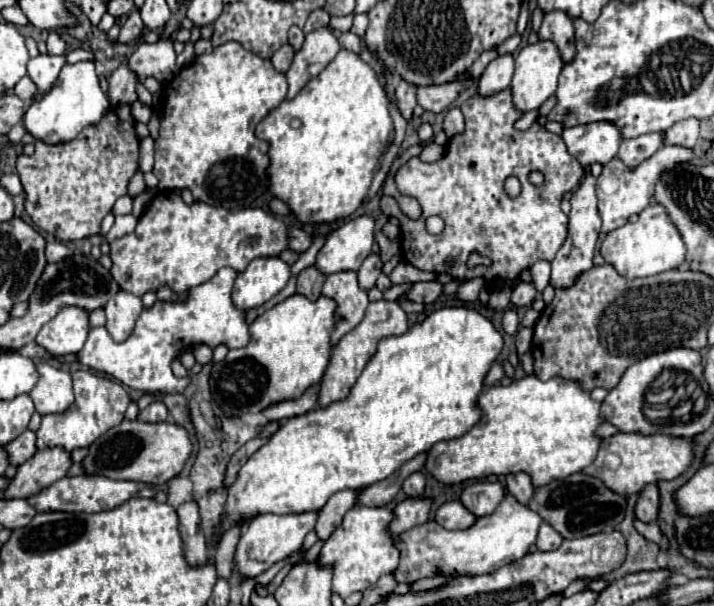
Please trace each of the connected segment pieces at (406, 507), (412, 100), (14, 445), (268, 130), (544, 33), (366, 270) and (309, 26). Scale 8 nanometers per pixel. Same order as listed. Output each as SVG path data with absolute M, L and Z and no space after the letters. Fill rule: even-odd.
M405 499L397 503L393 509L393 525L389 525L389 533L399 535L413 525L423 525L429 521L431 501L429 499Z
M399 81L397 89L395 89L395 97L397 97L397 109L401 111L401 115L405 117L405 121L413 119L413 109L417 105L417 97L415 97L415 85L409 85L407 81Z
M25 431L21 433L21 437L13 439L9 445L5 445L5 453L9 457L9 463L11 465L21 465L25 463L27 459L31 459L35 453L37 453L37 445L35 445L37 437L33 431Z
M341 49L341 51L337 53L337 57L335 57L317 77L313 77L313 79L299 91L299 95L297 95L295 99L283 101L277 109L273 109L273 111L257 125L257 131L255 131L255 133L257 133L259 139L263 139L263 141L269 143L269 191L271 191L277 199L285 201L287 207L291 209L291 213L293 213L301 223L313 223L313 225L315 225L315 223L333 223L333 221L345 219L345 217L349 217L353 211L357 211L357 207L359 207L359 205L363 203L363 199L367 197L367 191L369 191L371 181L373 181L373 177L375 177L375 171L377 171L377 167L379 167L379 163L381 163L381 157L383 157L385 149L389 147L389 143L391 143L391 139L393 139L393 121L391 121L391 115L389 115L389 109L387 109L387 95L385 95L383 87L379 85L375 71L373 71L367 63L363 63L357 53ZM295 119L301 121L301 127L295 127Z
M561 11L547 13L537 35L541 41L553 41L557 45L557 49L561 49L561 57L565 57L565 63L573 61L575 27L573 27L573 21L565 13L561 13Z
M373 253L363 261L361 269L357 271L357 277L359 277L359 285L361 285L361 289L369 291L369 289L375 285L377 277L381 275L381 265L383 265L383 263L381 263L379 255L373 255Z
M317 9L317 11L313 11L313 13L309 15L303 31L309 33L309 31L313 31L313 29L321 29L321 27L327 27L327 25L329 25L329 15L327 15L327 11L325 11L325 9Z

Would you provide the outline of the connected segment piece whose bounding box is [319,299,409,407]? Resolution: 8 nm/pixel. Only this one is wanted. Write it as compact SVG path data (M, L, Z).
M381 299L381 301L375 301L375 303L369 303L363 321L353 331L349 331L339 341L339 345L331 351L331 359L329 359L329 365L327 365L329 371L325 373L323 383L321 383L321 391L319 391L319 405L325 407L333 401L345 399L349 395L349 389L355 385L357 377L363 373L367 361L373 357L379 339L389 337L389 335L403 335L403 333L407 333L407 329L409 329L407 313L399 307L397 301Z

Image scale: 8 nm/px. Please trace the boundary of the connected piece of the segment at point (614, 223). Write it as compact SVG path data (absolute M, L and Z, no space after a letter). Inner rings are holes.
M661 147L653 157L645 159L639 167L629 169L619 159L611 159L607 165L603 165L603 171L597 179L597 199L599 199L599 215L603 219L601 231L609 233L621 225L627 223L631 215L641 213L649 203L653 203L653 189L659 179L659 175L667 169L673 169L677 165L689 163L693 159L693 151L685 147Z

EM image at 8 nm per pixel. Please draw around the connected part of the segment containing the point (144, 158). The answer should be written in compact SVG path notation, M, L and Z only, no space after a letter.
M141 139L141 153L139 153L139 169L151 171L153 169L153 139Z

